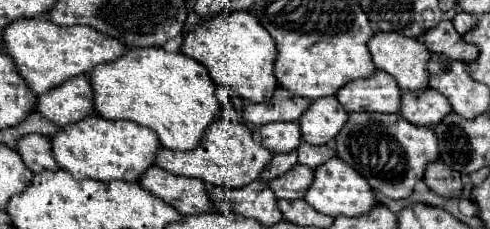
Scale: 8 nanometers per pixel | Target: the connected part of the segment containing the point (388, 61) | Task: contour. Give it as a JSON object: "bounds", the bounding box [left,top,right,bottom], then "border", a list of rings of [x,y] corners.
{"bounds":[368,32,430,90],"border":[[[376,32],[368,40],[368,50],[374,66],[394,76],[400,90],[428,88],[426,62],[430,52],[422,40],[398,36],[398,32]]]}

